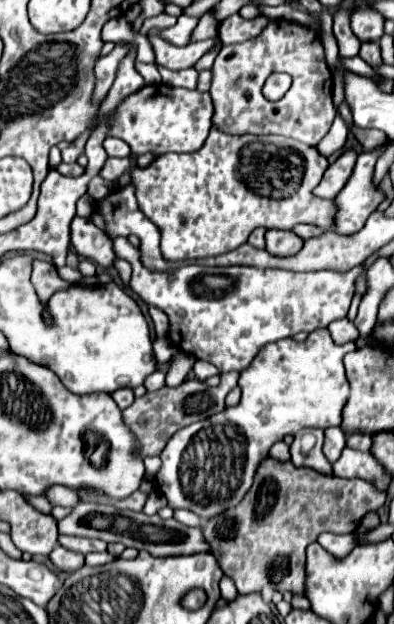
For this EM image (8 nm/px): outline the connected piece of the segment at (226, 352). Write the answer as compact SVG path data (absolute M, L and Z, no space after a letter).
M114 239L114 247L118 257L126 259L132 265L132 281L130 287L144 303L152 303L160 307L170 321L168 339L180 347L180 351L194 355L200 361L208 361L224 371L242 371L250 365L252 357L272 341L280 341L286 337L294 337L300 331L314 331L318 327L328 327L330 321L344 319L350 301L354 295L354 281L360 275L360 267L350 273L334 273L334 271L314 271L314 273L294 273L284 269L258 269L258 267L202 267L202 265L186 265L178 269L170 269L166 273L150 273L140 261L140 251L130 245L128 239Z

